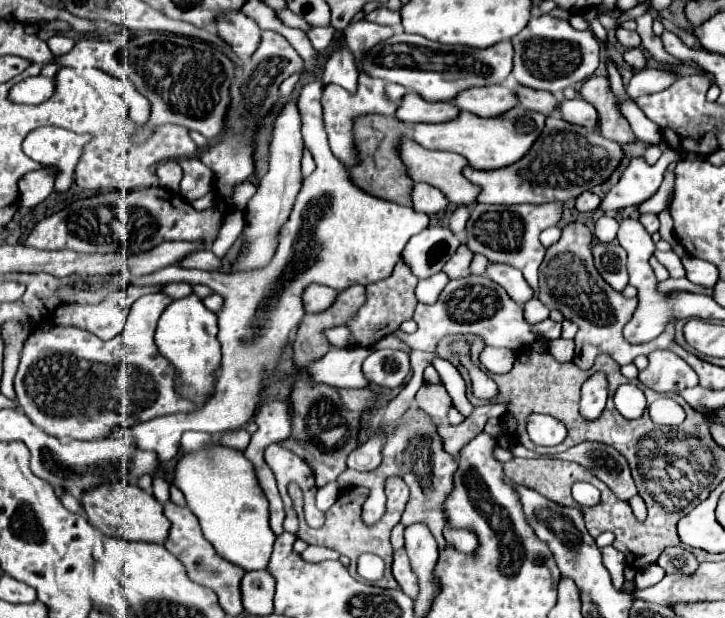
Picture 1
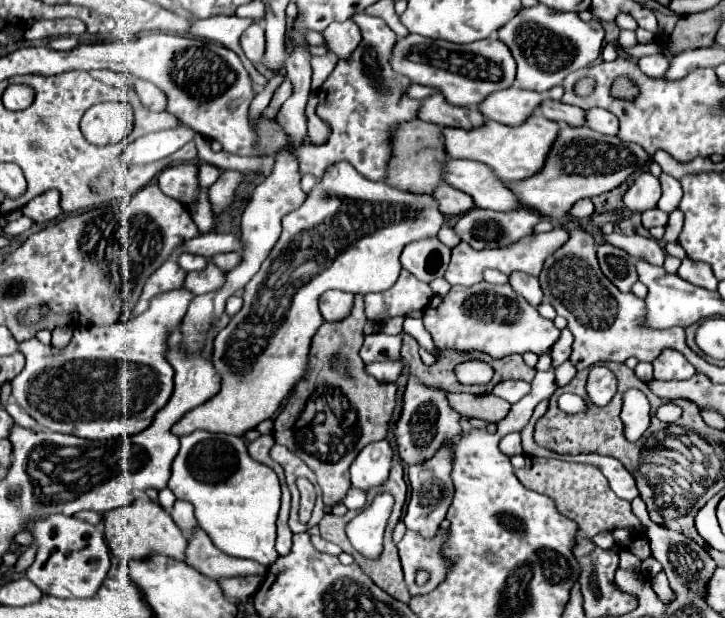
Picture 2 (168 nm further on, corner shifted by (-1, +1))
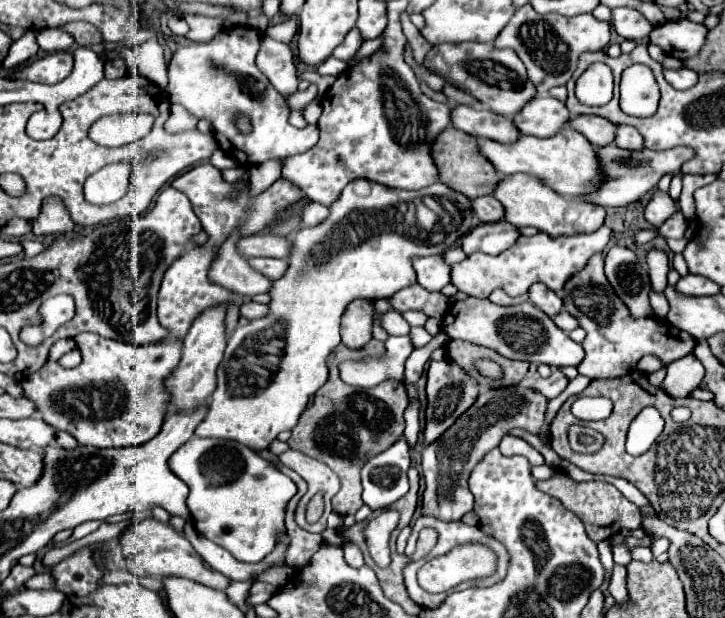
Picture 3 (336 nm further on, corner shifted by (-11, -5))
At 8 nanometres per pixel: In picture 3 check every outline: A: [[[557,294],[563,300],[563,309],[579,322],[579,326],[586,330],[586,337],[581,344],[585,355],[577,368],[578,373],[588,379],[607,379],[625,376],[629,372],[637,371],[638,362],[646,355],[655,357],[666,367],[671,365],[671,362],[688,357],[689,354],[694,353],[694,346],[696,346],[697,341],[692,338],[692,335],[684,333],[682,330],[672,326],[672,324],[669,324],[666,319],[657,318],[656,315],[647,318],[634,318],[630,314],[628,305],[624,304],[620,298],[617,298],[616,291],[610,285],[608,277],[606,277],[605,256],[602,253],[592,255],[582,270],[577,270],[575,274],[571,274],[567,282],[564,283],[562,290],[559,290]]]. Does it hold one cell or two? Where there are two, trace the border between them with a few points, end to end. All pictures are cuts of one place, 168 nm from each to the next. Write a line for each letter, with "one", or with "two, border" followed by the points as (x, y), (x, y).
A: one

